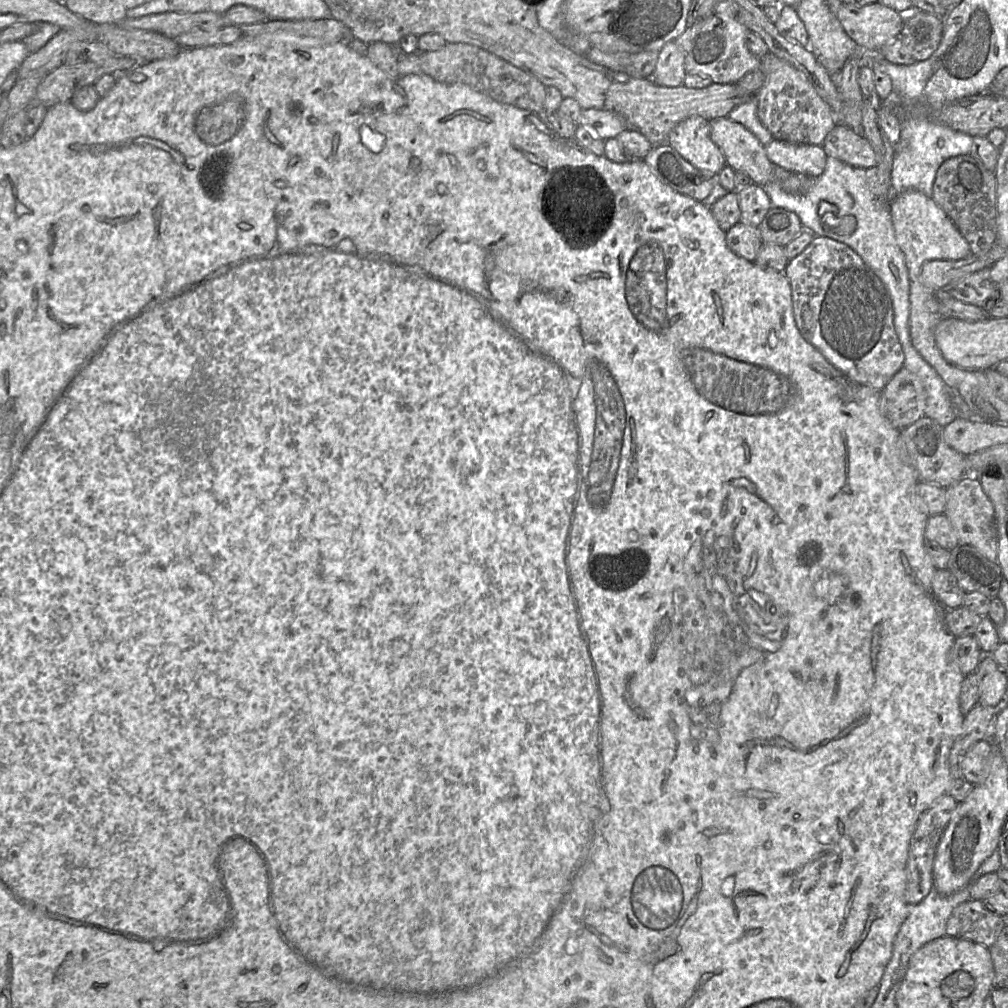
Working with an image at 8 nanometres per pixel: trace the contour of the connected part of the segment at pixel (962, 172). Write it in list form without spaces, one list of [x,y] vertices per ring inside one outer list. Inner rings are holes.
[[[970,153],[945,160],[936,173],[932,198],[951,219],[970,246],[971,255],[987,253],[997,239],[997,184],[994,172],[987,170]]]

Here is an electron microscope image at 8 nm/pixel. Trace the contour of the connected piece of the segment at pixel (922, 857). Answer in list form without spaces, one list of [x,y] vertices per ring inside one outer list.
[[[949,793],[943,794],[923,811],[917,820],[915,831],[910,840],[906,863],[905,901],[909,905],[916,905],[921,902],[933,887],[933,866],[936,849],[957,804],[958,802]]]

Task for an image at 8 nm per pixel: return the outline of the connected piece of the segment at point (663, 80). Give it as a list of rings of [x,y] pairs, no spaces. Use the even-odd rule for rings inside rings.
[[[675,41],[664,45],[658,54],[652,80],[659,86],[679,87],[684,85],[686,71],[684,54]]]

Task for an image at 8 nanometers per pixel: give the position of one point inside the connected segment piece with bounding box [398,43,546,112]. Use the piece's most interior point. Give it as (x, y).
(462, 63)

